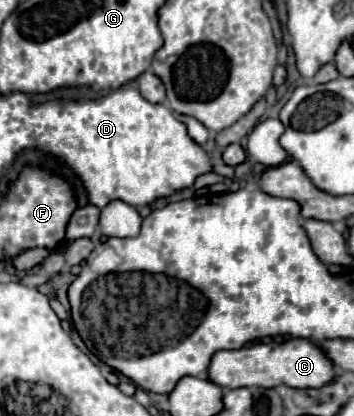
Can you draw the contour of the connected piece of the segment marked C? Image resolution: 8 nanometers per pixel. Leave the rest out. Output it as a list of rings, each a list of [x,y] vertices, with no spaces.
[[[287,339],[279,343],[257,343],[237,351],[217,351],[209,365],[209,379],[221,387],[277,387],[319,389],[335,379],[335,367],[327,353],[309,339]]]

